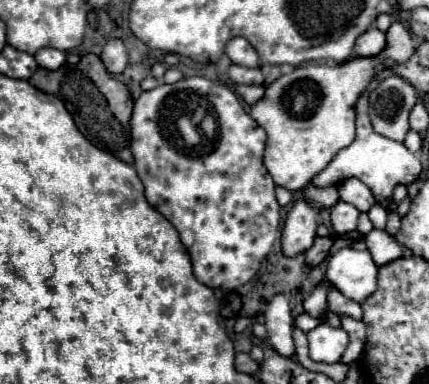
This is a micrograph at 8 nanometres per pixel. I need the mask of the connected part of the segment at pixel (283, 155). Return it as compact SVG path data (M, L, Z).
M395 21L387 31L387 49L371 59L357 57L343 65L301 65L289 75L281 75L265 89L265 95L251 107L251 117L265 129L265 167L273 181L289 191L303 189L343 147L355 139L355 103L375 77L385 57L399 63L413 55L413 39L409 31Z

